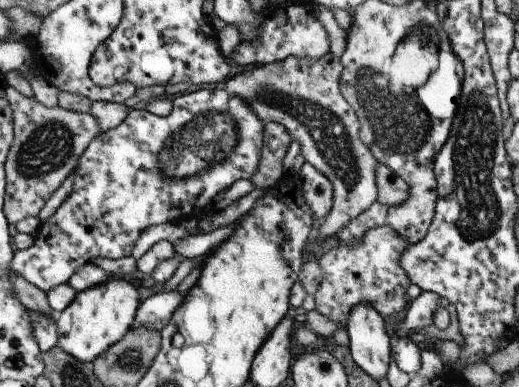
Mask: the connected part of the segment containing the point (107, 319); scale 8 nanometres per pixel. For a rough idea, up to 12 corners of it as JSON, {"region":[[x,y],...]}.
{"region":[[121,278],[57,313],[58,347],[79,363],[134,327],[141,303]]}

